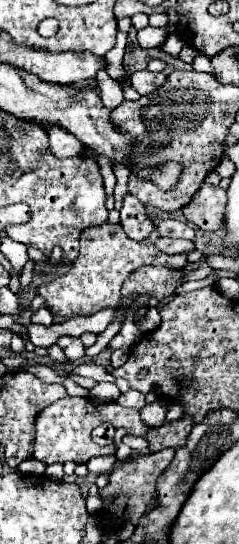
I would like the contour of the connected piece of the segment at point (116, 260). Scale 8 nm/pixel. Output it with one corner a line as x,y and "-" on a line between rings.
101,224
83,230
81,234
81,248
79,256
71,262
69,270
61,276
57,276
49,284
41,284
37,288
37,296
45,300
45,306
59,318
73,318
73,316
89,316
101,308
117,308
121,304
121,288
123,282
131,272
135,272
141,266
173,266
173,268
183,268
187,264
185,254
175,254
167,256
153,248
149,240
135,242
131,240
121,224

